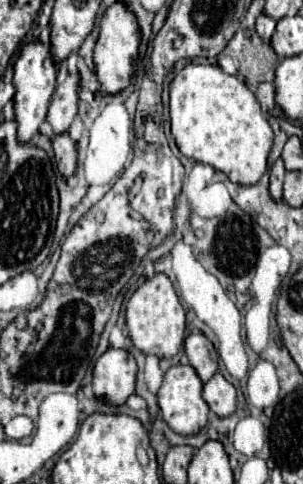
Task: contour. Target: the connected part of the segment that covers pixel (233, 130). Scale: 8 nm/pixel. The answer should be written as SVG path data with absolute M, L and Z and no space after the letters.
M188 63L184 69L176 73L176 77L170 83L170 122L171 134L176 139L176 145L182 155L212 165L214 169L226 173L226 177L232 183L252 185L266 173L268 153L274 137L272 127L262 115L260 105L254 93L246 87L246 83L236 75L224 73L222 67Z

